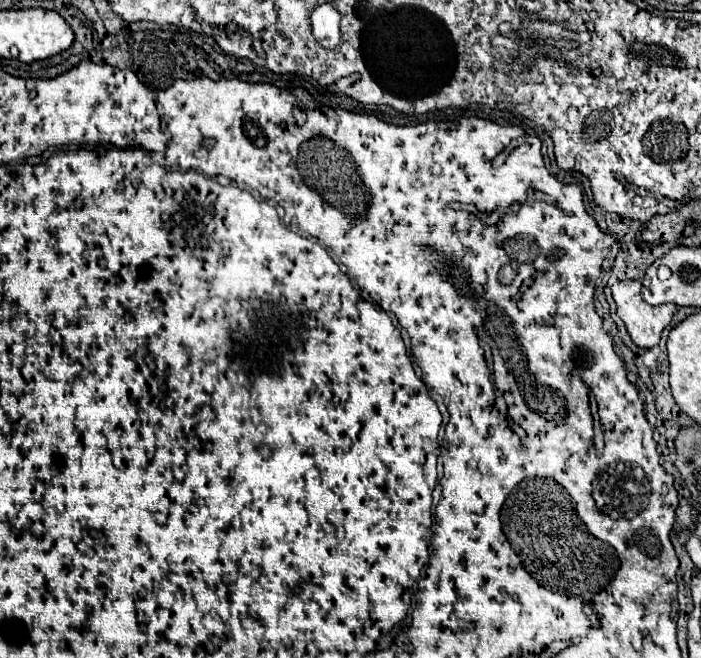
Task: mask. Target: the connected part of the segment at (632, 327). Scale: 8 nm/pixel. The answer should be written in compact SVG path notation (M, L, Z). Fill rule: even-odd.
M620 281L612 285L612 297L618 317L624 321L632 341L638 347L652 349L660 343L662 331L672 321L676 307L672 303L652 307L642 299L640 289L640 281Z

